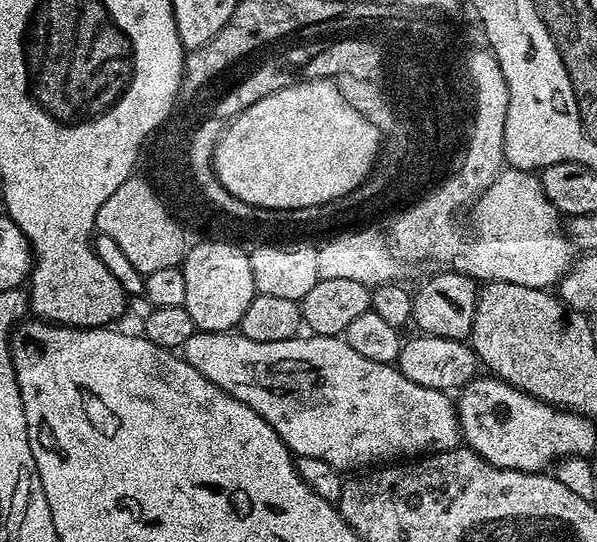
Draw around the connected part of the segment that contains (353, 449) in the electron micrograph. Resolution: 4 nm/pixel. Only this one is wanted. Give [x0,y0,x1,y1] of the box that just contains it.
[182,330,462,470]

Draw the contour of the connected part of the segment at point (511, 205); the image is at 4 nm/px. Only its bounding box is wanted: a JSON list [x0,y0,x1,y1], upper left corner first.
[458,167,574,289]

